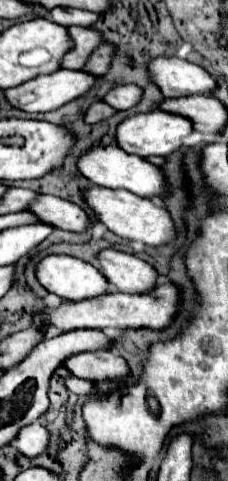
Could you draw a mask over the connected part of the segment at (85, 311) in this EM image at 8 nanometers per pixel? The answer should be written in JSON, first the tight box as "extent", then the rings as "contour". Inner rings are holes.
{"extent":[33,277,179,333],"contour":[[[161,277],[161,283],[143,295],[133,295],[133,293],[105,293],[101,297],[91,297],[83,301],[67,301],[61,303],[57,309],[45,307],[43,311],[33,315],[33,323],[39,325],[45,333],[49,329],[55,329],[57,333],[67,333],[75,329],[139,329],[139,327],[149,327],[149,329],[165,329],[173,313],[177,311],[179,303],[179,291],[173,283],[169,283],[165,277]]]}

